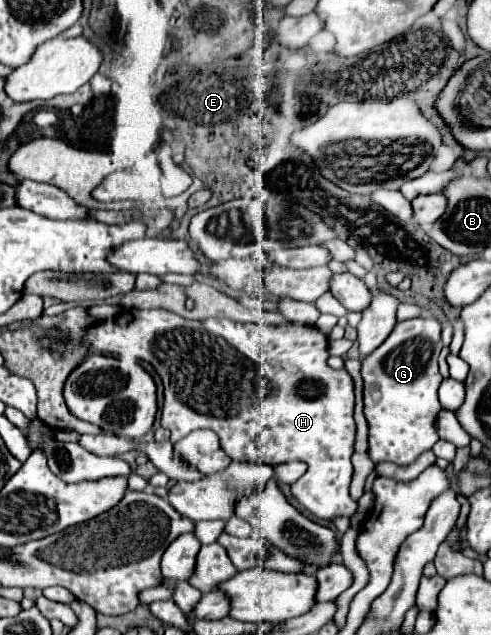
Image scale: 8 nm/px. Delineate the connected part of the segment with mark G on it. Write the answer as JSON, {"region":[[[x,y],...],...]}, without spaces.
{"region":[[[421,316],[399,322],[387,340],[361,360],[365,418],[369,422],[369,456],[373,462],[409,466],[439,440],[435,418],[441,410],[437,398],[443,380],[437,366],[441,348],[441,324],[433,316]]]}

